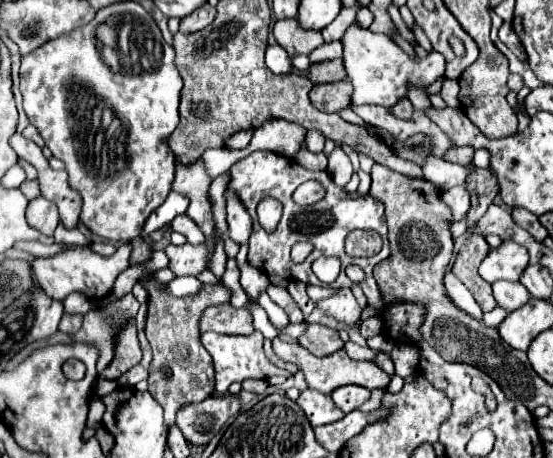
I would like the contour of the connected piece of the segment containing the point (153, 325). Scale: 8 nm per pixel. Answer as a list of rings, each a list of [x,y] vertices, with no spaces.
[[[151,275],[141,277],[143,285],[149,293],[147,305],[147,323],[145,335],[153,349],[153,361],[149,371],[149,393],[163,405],[165,423],[171,427],[175,421],[175,413],[183,403],[197,403],[213,395],[215,381],[213,381],[213,363],[211,355],[201,343],[199,333],[199,319],[203,311],[211,305],[229,303],[231,291],[225,285],[203,285],[195,295],[173,297],[165,287],[151,279]]]

